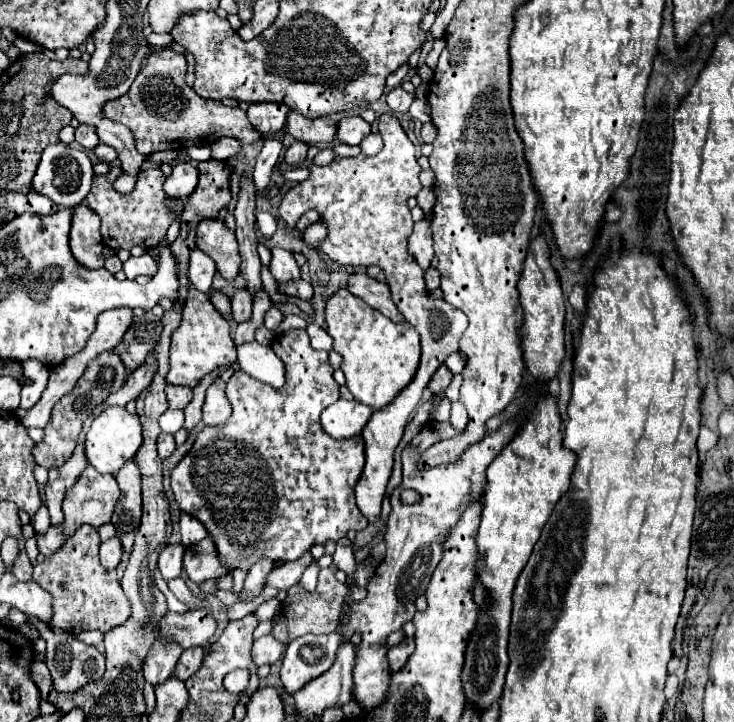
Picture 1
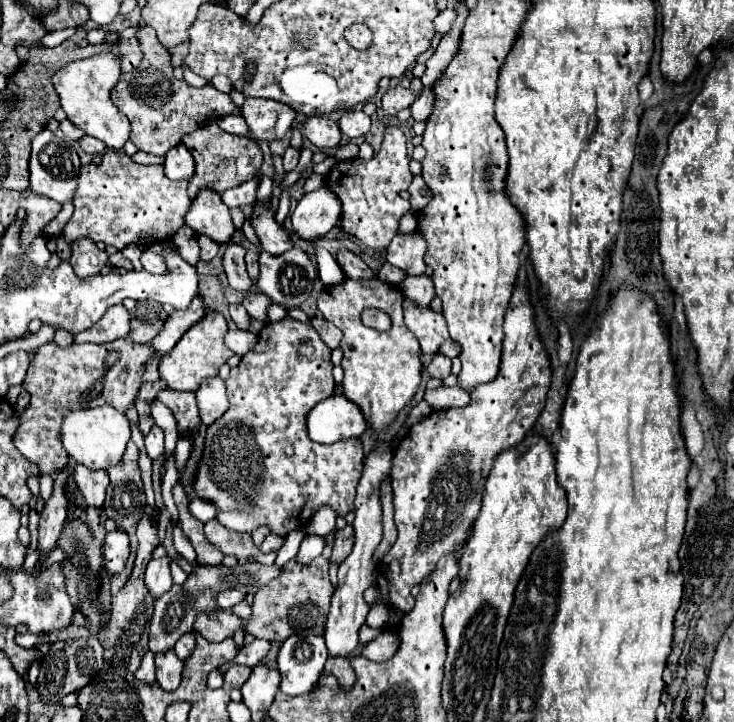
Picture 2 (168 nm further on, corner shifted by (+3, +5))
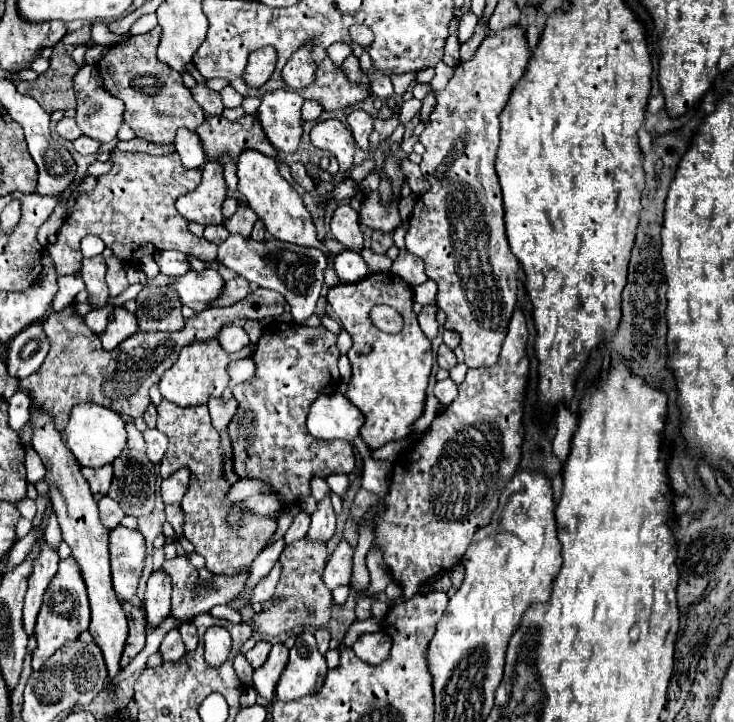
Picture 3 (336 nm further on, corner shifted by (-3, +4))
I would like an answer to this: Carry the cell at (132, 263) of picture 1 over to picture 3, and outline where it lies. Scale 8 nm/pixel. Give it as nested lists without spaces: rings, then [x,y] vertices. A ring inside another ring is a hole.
[[[159,251],[159,253],[155,255],[155,261],[159,263],[161,273],[171,275],[171,277],[185,275],[185,273],[191,269],[187,255],[181,253],[181,251]]]

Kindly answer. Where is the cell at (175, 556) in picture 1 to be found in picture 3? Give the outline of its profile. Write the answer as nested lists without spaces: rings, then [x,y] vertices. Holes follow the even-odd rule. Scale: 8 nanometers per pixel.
[[[153,571],[143,599],[143,609],[147,617],[147,627],[159,627],[169,615],[171,615],[171,579],[161,575],[159,571]]]

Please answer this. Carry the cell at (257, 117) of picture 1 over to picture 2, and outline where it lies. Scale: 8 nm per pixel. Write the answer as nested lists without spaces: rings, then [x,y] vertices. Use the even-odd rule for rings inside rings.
[[[247,98],[241,114],[249,126],[251,136],[269,142],[283,138],[295,120],[295,110],[291,106],[259,98]]]

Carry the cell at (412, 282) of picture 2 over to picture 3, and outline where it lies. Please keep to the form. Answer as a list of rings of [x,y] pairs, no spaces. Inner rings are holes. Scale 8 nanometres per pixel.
[[[427,305],[423,307],[423,311],[419,313],[419,325],[421,325],[421,331],[425,333],[427,339],[435,339],[437,337],[437,321],[435,321],[435,313],[437,313],[437,307],[435,305]]]

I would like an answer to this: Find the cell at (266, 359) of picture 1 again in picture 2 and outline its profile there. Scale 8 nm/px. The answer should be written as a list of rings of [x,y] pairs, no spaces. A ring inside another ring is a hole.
[[[229,330],[225,336],[225,344],[239,356],[243,358],[249,350],[255,348],[257,344],[257,334],[245,332],[245,330]]]

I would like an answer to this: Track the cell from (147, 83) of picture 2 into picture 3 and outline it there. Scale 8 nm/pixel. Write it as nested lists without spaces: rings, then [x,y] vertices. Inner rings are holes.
[[[157,25],[149,33],[131,35],[125,41],[107,47],[103,59],[95,65],[95,69],[103,77],[103,87],[125,103],[123,119],[137,137],[143,137],[151,143],[171,143],[179,127],[197,129],[203,123],[205,113],[193,99],[191,91],[183,85],[181,75],[177,71],[169,71],[169,67],[163,67],[163,63],[159,63],[155,55],[159,35],[161,27]]]

